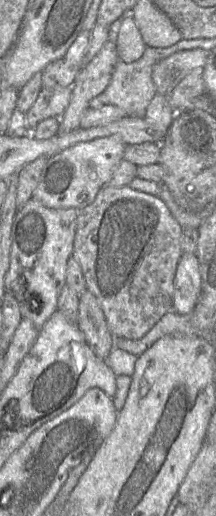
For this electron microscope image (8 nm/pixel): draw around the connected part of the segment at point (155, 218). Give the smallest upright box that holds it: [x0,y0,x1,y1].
[72,186,183,340]

